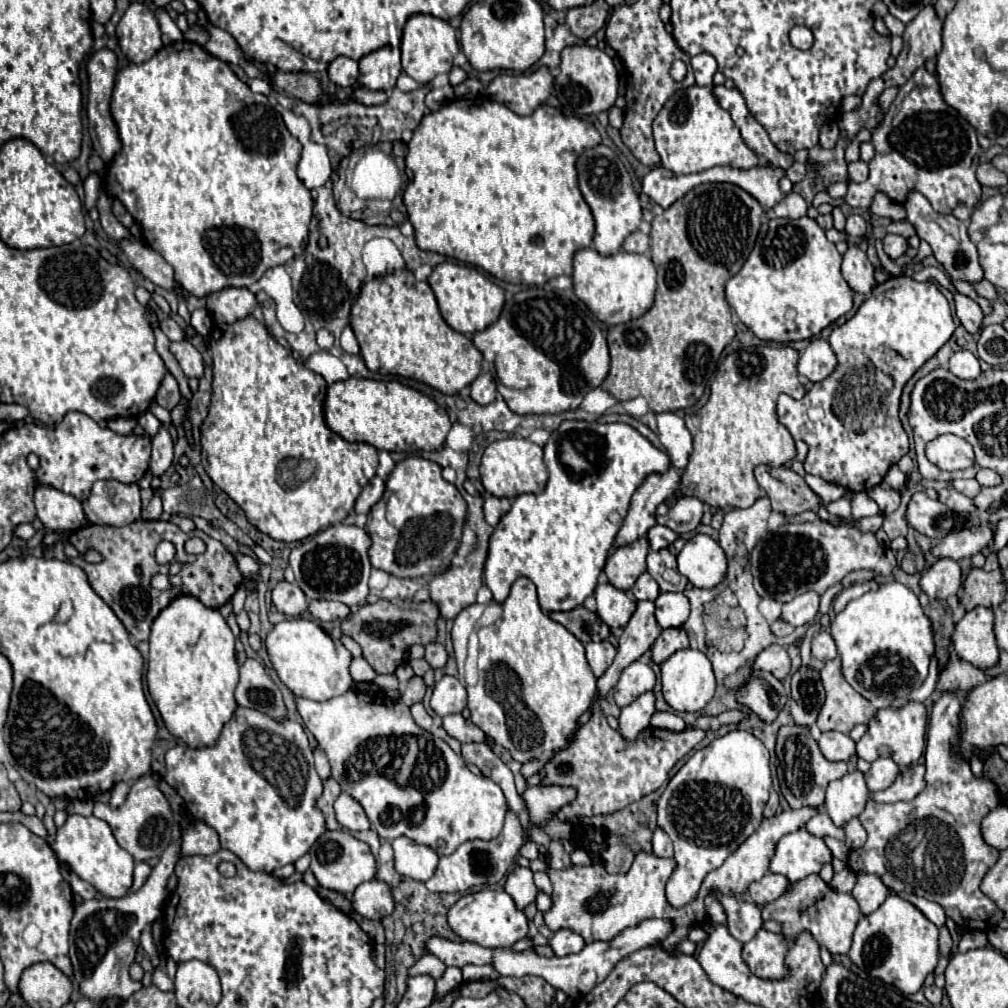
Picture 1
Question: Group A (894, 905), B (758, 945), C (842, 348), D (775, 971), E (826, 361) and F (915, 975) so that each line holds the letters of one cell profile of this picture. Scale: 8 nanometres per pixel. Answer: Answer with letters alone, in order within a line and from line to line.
A F
B D
C
E

